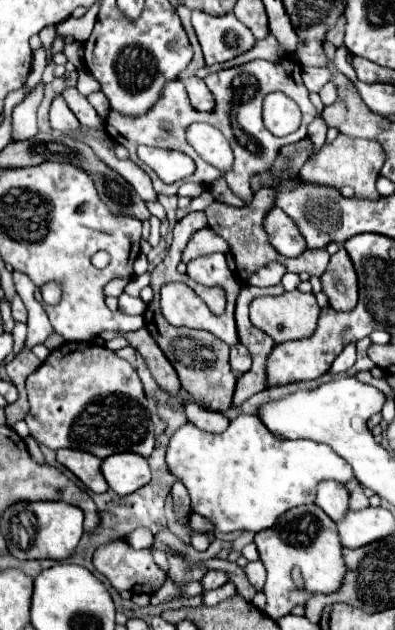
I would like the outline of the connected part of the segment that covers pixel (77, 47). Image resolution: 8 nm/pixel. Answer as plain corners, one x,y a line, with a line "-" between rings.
72,42
68,46
64,46
64,54
66,58
76,66
76,68
84,68
84,62
82,62
82,44
80,42

